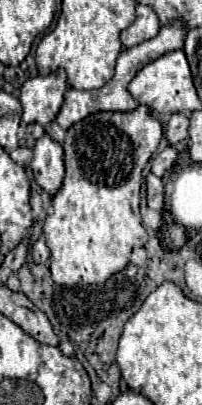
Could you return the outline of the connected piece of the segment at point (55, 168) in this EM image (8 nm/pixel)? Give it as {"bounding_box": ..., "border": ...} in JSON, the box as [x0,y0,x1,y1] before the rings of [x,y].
{"bounding_box":[31,134,65,194],"border":[[[43,134],[33,148],[31,170],[37,184],[49,194],[55,194],[61,188],[65,176],[63,144],[53,140],[49,134]]]}

